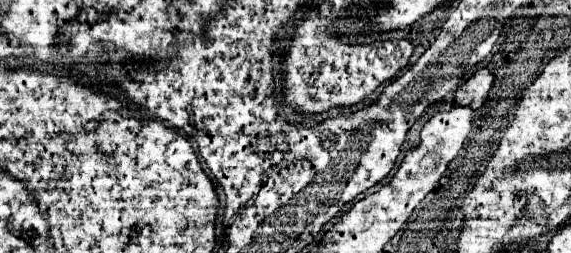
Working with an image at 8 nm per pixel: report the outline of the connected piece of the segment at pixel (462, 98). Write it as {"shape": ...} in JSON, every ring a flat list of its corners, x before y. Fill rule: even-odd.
{"shape":[[488,69,476,71,464,85,458,87,456,97,454,97,454,105,478,109,486,101,488,93,492,89,492,83,494,83,494,75]]}

